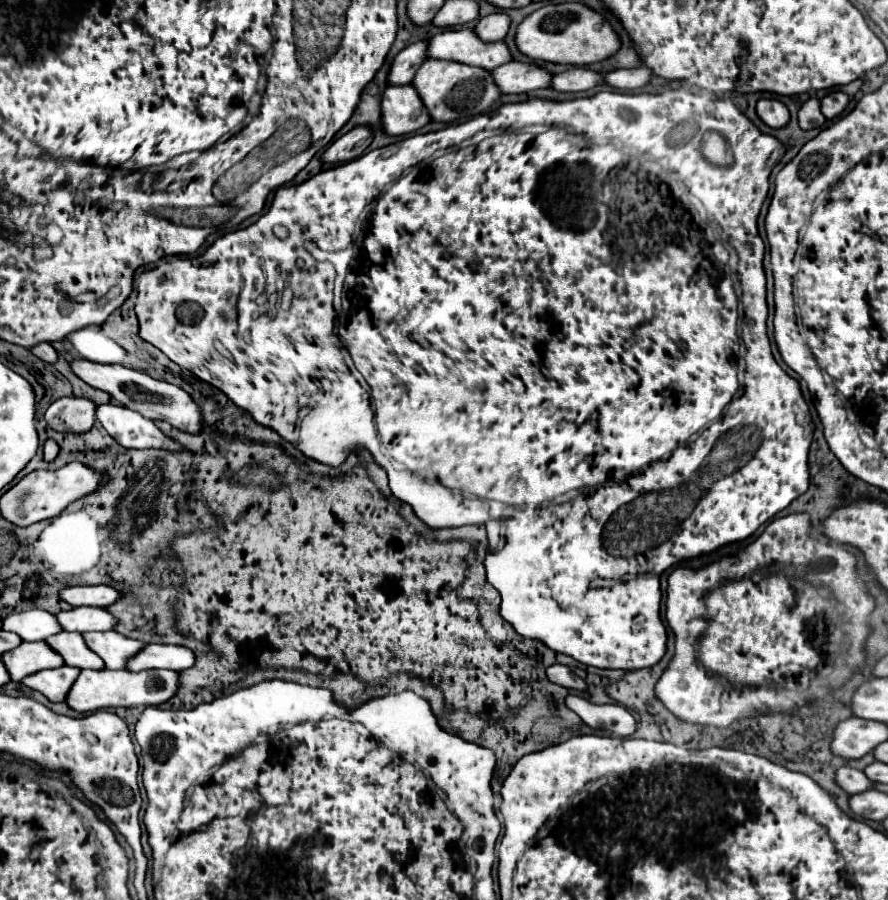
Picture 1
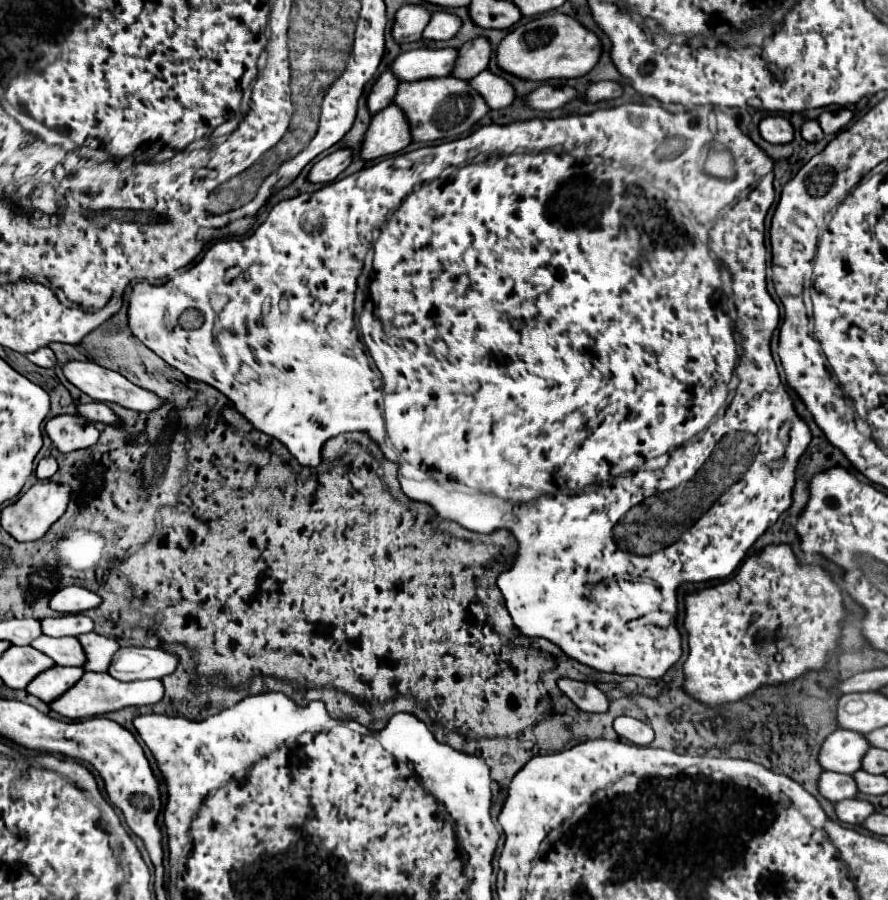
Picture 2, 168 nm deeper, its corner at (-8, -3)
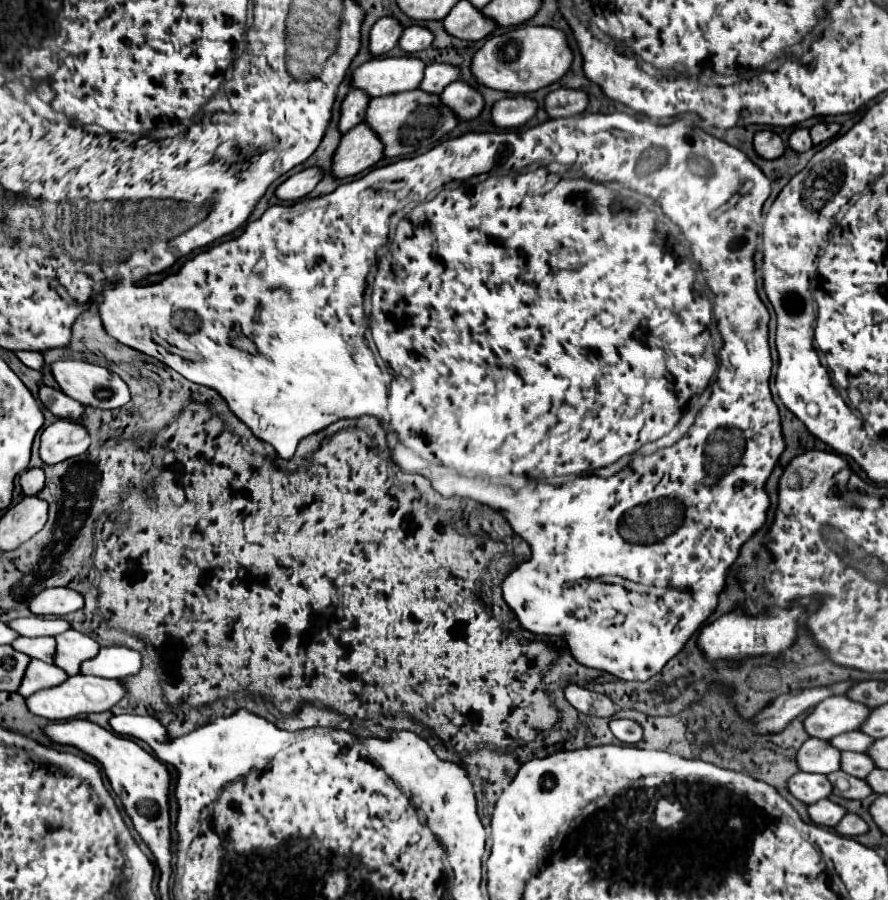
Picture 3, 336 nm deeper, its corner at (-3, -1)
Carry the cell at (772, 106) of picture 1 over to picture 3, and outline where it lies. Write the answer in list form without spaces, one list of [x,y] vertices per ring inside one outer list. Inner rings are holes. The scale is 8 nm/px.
[[[762,130],[754,136],[754,150],[760,158],[766,158],[766,160],[776,160],[784,154],[786,146],[782,142],[782,138],[772,132],[772,130]]]

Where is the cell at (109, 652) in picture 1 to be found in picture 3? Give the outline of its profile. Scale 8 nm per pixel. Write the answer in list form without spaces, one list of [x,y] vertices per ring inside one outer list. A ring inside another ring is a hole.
[[[66,630],[62,634],[56,634],[54,640],[56,640],[54,664],[62,668],[68,676],[78,674],[80,664],[84,660],[94,658],[100,650],[98,642],[94,642],[90,636],[76,630]]]

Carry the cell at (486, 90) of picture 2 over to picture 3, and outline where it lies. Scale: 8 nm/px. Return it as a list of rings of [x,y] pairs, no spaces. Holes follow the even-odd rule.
[[[460,80],[446,86],[440,96],[442,96],[442,104],[450,106],[450,110],[454,110],[454,114],[458,114],[460,122],[474,120],[484,108],[482,96]]]

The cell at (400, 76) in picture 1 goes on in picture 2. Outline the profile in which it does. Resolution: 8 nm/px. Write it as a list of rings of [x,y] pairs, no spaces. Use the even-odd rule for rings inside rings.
[[[387,70],[379,76],[379,80],[373,84],[373,90],[367,98],[367,106],[369,106],[371,114],[377,114],[379,110],[383,110],[387,104],[393,102],[397,86],[399,86],[399,80],[391,70]]]

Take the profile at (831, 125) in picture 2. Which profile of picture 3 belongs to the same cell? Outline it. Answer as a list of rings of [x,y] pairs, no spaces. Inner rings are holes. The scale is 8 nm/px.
[[[820,122],[820,124],[814,124],[810,128],[810,138],[812,138],[812,144],[818,146],[826,140],[832,140],[836,134],[838,134],[840,126],[838,124],[826,124],[826,122]]]

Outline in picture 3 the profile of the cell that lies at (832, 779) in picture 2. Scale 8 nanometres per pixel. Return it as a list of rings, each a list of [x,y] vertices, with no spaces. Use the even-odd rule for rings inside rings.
[[[796,772],[788,780],[788,790],[794,798],[798,798],[804,804],[818,802],[822,798],[828,798],[832,794],[832,784],[828,782],[826,776],[822,774],[806,774],[806,772]]]

